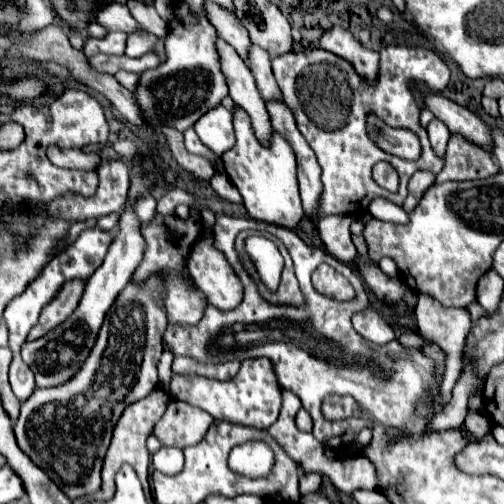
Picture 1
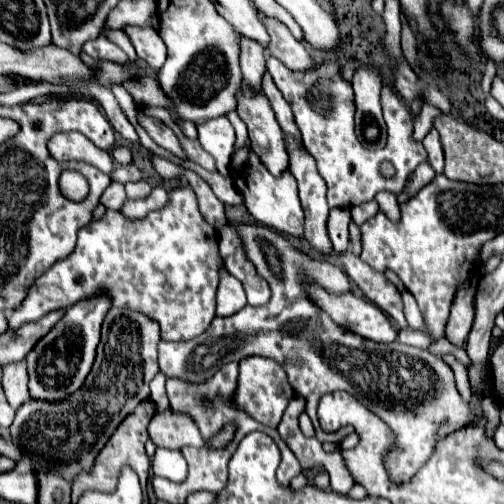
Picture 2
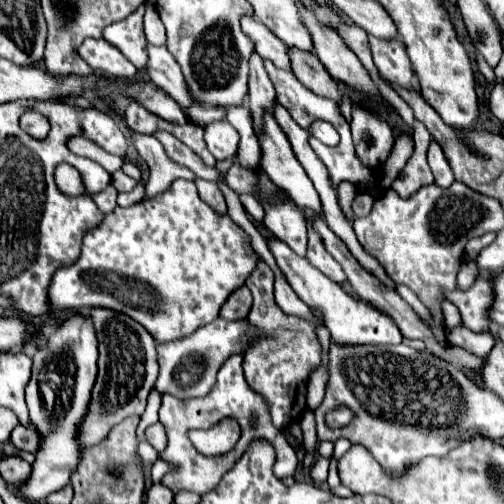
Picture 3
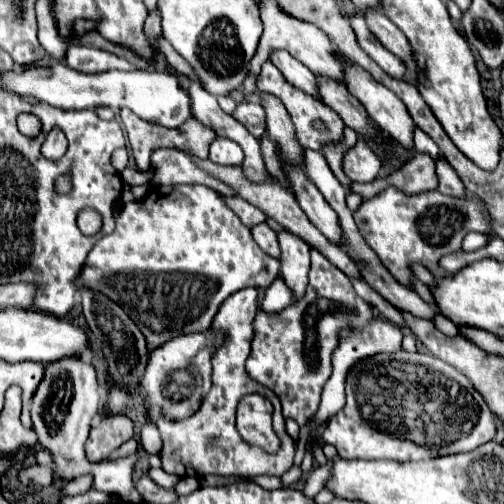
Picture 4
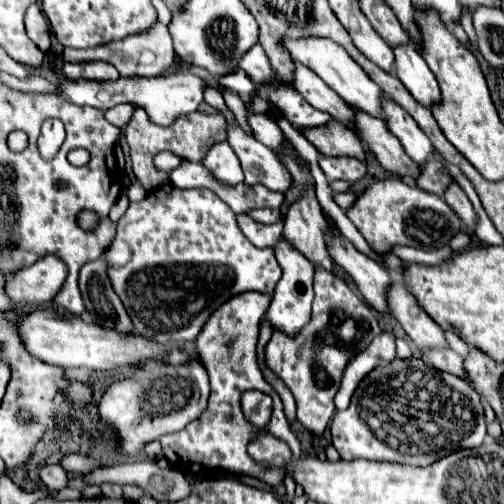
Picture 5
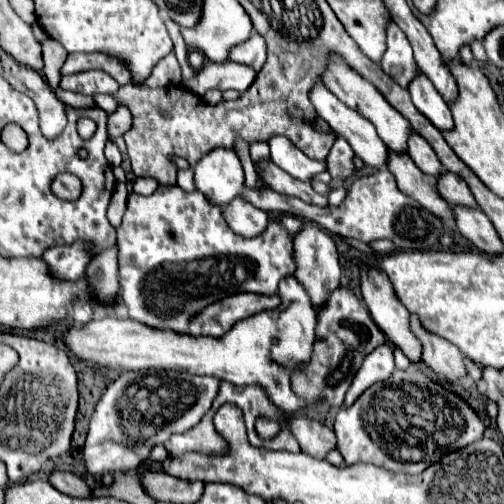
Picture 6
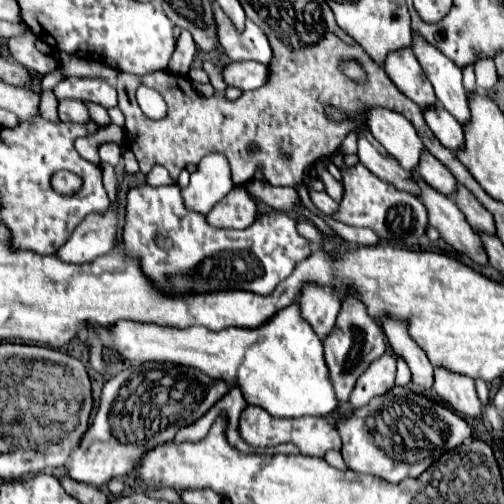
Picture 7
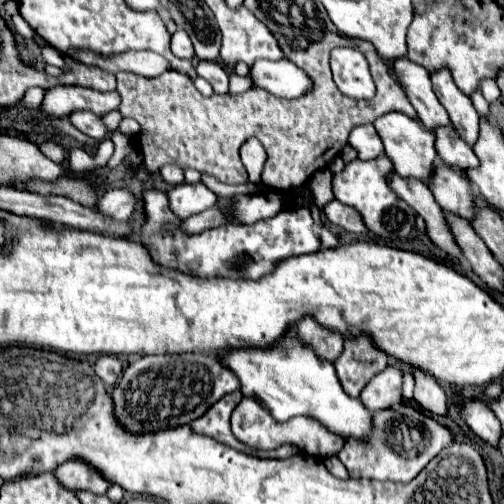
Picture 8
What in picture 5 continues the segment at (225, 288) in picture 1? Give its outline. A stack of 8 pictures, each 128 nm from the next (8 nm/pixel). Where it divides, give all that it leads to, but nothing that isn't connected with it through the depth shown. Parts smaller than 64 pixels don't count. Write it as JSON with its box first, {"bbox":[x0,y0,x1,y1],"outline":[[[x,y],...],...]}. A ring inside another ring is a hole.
{"bbox":[160,292,300,486],"outline":[[[244,292],[240,296],[232,296],[232,300],[226,300],[212,316],[208,318],[208,324],[204,324],[200,336],[196,338],[196,350],[208,370],[210,382],[212,382],[212,394],[208,400],[208,408],[204,414],[188,424],[182,432],[176,434],[166,434],[160,438],[162,450],[170,462],[172,468],[184,474],[198,474],[204,470],[230,470],[230,472],[242,472],[248,476],[258,476],[260,480],[266,480],[270,486],[278,486],[282,482],[282,472],[278,470],[266,470],[260,468],[250,456],[246,454],[246,446],[260,434],[260,430],[255,428],[246,420],[242,406],[240,406],[240,396],[244,390],[262,390],[264,394],[272,396],[274,402],[274,412],[270,422],[266,424],[266,432],[284,440],[292,454],[300,458],[300,440],[296,434],[288,428],[288,420],[282,410],[282,400],[274,392],[274,388],[264,380],[258,364],[256,364],[256,342],[258,342],[258,330],[260,330],[260,318],[268,310],[268,304],[272,302],[272,296],[264,296],[260,292]]]}

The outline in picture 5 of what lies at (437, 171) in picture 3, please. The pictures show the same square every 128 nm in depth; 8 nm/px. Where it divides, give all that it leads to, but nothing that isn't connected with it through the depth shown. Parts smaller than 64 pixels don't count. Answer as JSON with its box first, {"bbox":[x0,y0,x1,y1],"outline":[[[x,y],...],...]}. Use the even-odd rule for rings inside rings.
{"bbox":[444,182,478,230],"outline":[[[456,182],[446,190],[444,200],[456,212],[456,216],[460,216],[460,220],[466,224],[466,228],[474,230],[474,226],[478,224],[478,216],[476,216],[474,208],[472,208],[468,196],[462,192],[462,188]]]}

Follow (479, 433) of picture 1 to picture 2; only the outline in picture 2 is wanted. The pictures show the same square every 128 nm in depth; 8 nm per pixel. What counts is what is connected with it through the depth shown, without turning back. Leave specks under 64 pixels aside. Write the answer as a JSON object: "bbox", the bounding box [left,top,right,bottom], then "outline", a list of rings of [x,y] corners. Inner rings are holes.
{"bbox":[442,354,472,400],"outline":[[[444,354],[442,358],[444,358],[444,362],[448,362],[448,364],[452,366],[454,376],[456,376],[456,386],[458,386],[458,390],[462,392],[462,398],[464,398],[464,400],[470,400],[470,398],[472,398],[472,392],[470,392],[472,388],[470,388],[470,382],[468,382],[466,366],[464,366],[462,362],[458,362],[452,354]]]}

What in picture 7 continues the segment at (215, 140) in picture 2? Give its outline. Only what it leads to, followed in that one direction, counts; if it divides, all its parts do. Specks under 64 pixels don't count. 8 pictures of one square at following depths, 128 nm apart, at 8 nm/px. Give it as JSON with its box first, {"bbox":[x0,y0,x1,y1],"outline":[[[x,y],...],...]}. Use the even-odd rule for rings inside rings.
{"bbox":[182,154,232,214],"outline":[[[208,154],[190,176],[190,184],[182,188],[182,200],[188,210],[208,214],[232,188],[228,160],[222,154]]]}

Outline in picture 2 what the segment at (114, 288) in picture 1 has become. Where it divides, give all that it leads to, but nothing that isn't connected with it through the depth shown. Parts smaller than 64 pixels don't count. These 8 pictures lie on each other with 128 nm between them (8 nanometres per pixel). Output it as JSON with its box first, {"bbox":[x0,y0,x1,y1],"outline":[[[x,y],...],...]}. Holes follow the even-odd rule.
{"bbox":[26,296,112,402],"outline":[[[108,296],[82,300],[80,304],[68,308],[66,316],[62,316],[62,320],[42,340],[38,340],[38,344],[26,356],[30,376],[28,390],[32,400],[60,402],[72,396],[72,392],[82,388],[96,358],[96,346],[100,342],[100,326],[110,306],[112,304]]]}

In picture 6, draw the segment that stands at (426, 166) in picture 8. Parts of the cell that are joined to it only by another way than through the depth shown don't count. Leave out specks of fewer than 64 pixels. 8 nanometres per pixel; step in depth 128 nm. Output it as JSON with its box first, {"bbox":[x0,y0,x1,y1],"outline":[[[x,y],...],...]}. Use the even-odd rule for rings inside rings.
{"bbox":[324,56,412,154],"outline":[[[332,56],[330,64],[328,64],[328,72],[324,74],[324,84],[326,88],[336,96],[340,98],[348,108],[356,110],[358,114],[362,114],[364,118],[368,118],[374,126],[376,126],[376,132],[378,136],[384,140],[384,144],[392,150],[392,152],[398,152],[398,154],[404,154],[408,150],[408,138],[412,134],[412,126],[408,124],[408,120],[404,116],[400,116],[400,112],[396,112],[386,100],[384,96],[380,96],[380,92],[368,84],[364,78],[360,78],[352,68],[348,68],[344,64],[344,60],[340,56]]]}

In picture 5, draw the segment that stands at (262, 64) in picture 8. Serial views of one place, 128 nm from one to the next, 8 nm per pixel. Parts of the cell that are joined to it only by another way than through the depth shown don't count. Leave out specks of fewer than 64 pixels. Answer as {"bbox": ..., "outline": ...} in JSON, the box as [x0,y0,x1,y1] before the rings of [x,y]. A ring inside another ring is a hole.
{"bbox":[56,70,254,126],"outline":[[[236,70],[236,72],[232,72],[232,76],[218,78],[218,86],[238,92],[242,98],[246,98],[254,90],[254,84],[252,84],[250,76],[244,70]],[[178,72],[172,76],[154,76],[154,78],[118,78],[114,82],[94,82],[94,80],[70,82],[62,74],[58,74],[56,84],[60,94],[70,98],[78,106],[94,106],[100,110],[108,110],[118,104],[130,102],[134,106],[144,108],[150,120],[160,126],[170,126],[176,116],[194,112],[204,100],[204,88],[208,86],[208,82],[204,82],[200,76],[190,72]]]}

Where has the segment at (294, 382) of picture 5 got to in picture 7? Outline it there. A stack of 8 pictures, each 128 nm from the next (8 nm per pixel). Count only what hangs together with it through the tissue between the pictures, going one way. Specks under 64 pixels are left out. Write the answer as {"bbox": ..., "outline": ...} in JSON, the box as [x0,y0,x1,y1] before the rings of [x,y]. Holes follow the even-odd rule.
{"bbox":[324,298,386,402],"outline":[[[348,298],[342,302],[342,310],[336,320],[334,332],[324,340],[324,352],[336,396],[340,402],[348,402],[358,376],[364,374],[364,370],[386,352],[386,336],[380,324],[376,324],[376,320],[372,320],[366,314],[364,304],[360,304],[360,300]]]}

